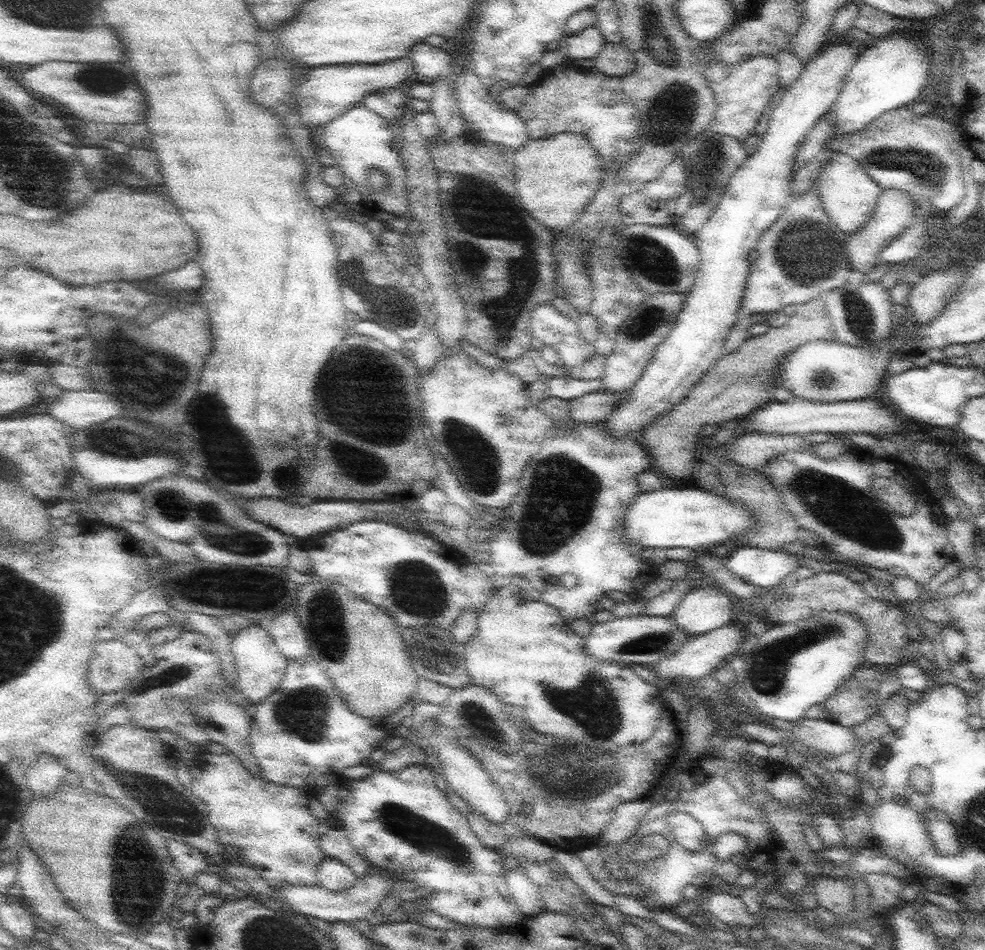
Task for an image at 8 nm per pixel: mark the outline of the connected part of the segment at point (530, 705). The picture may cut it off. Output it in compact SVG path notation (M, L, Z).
M514 586L502 587L493 597L484 605L482 612L478 615L478 626L476 634L465 645L465 664L468 675L471 677L471 683L478 686L485 686L492 689L496 693L496 697L510 709L519 709L523 716L532 725L533 730L541 732L546 736L553 736L557 740L572 740L572 742L582 742L588 746L602 746L608 748L610 752L617 752L620 746L638 746L660 731L660 716L664 709L664 698L660 694L662 685L659 681L650 684L644 678L640 678L638 674L632 672L631 666L619 664L618 662L600 662L594 656L587 654L585 650L585 638L578 636L572 631L570 625L562 619L561 612L550 603L542 601L530 601L524 598L523 593Z

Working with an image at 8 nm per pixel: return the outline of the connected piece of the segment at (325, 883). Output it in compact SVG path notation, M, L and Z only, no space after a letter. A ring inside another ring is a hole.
M325 858L318 867L318 885L329 891L345 891L354 886L356 873L337 858Z

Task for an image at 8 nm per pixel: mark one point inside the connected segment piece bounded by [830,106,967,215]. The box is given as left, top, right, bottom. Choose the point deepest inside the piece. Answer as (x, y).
(917, 154)

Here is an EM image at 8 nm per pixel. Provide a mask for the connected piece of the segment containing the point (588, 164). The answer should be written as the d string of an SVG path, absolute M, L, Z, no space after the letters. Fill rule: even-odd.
M563 132L540 140L530 139L526 145L518 149L518 152L515 152L514 177L520 203L526 212L532 214L535 220L550 230L564 232L582 217L584 210L592 203L602 187L603 174L604 169L596 147L580 132Z

